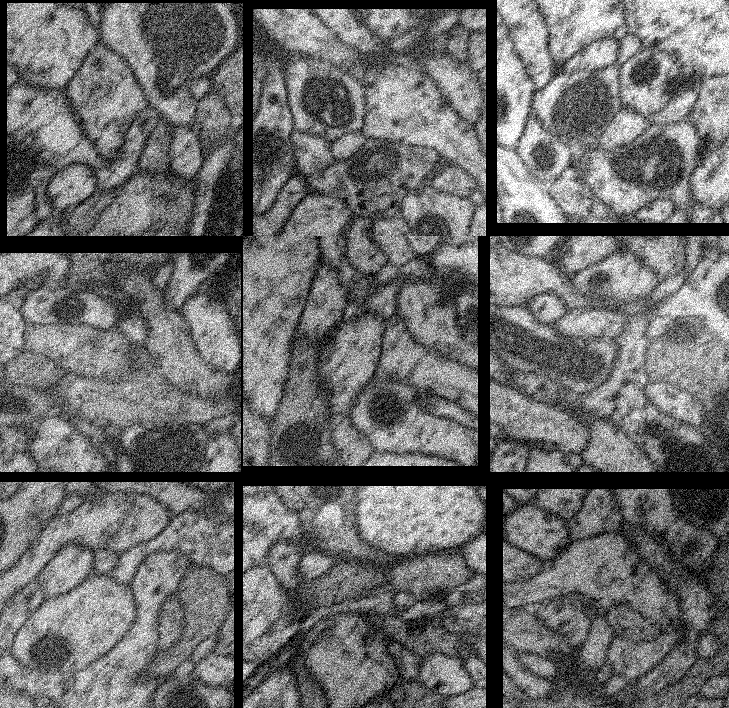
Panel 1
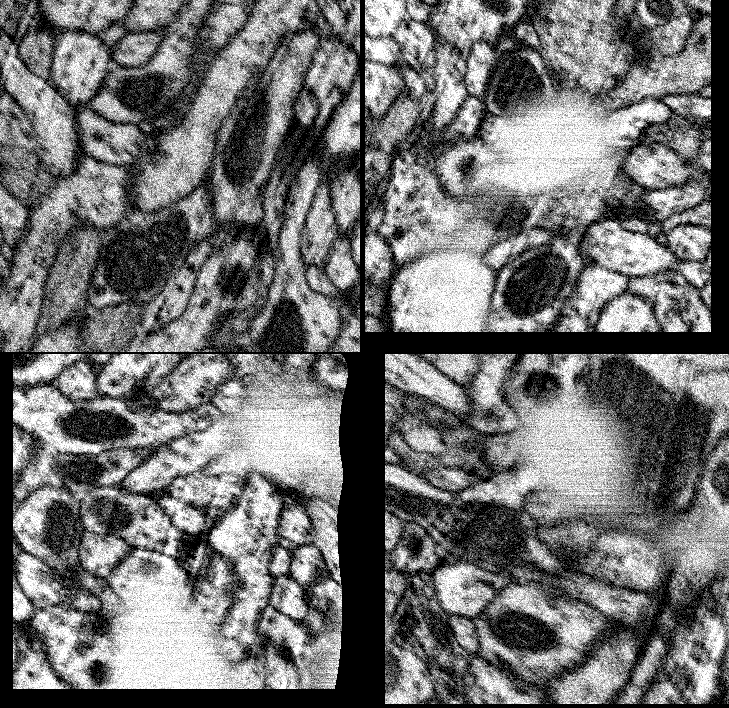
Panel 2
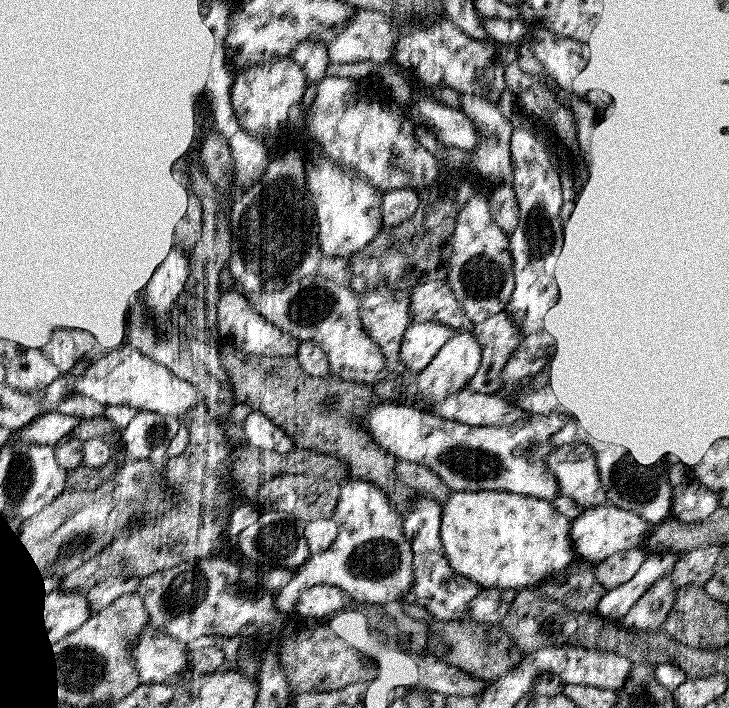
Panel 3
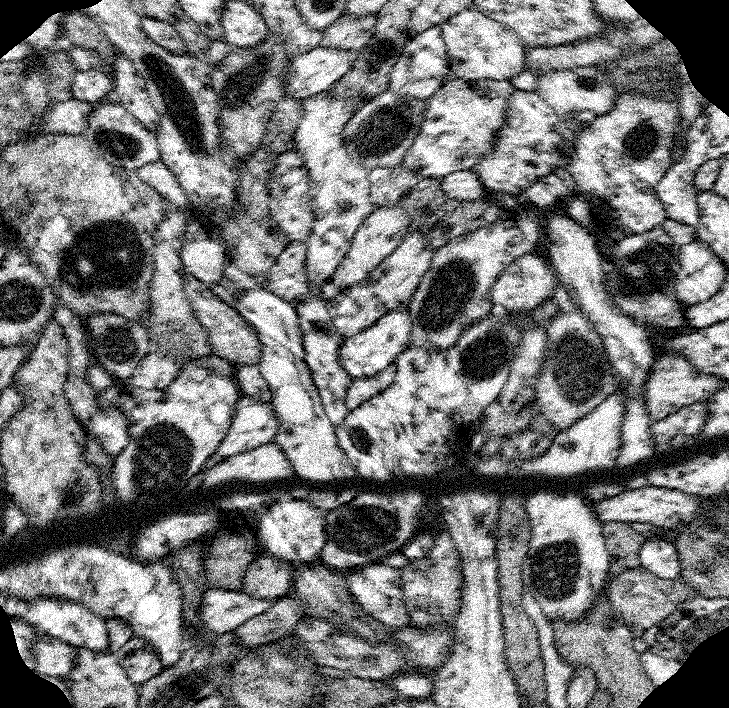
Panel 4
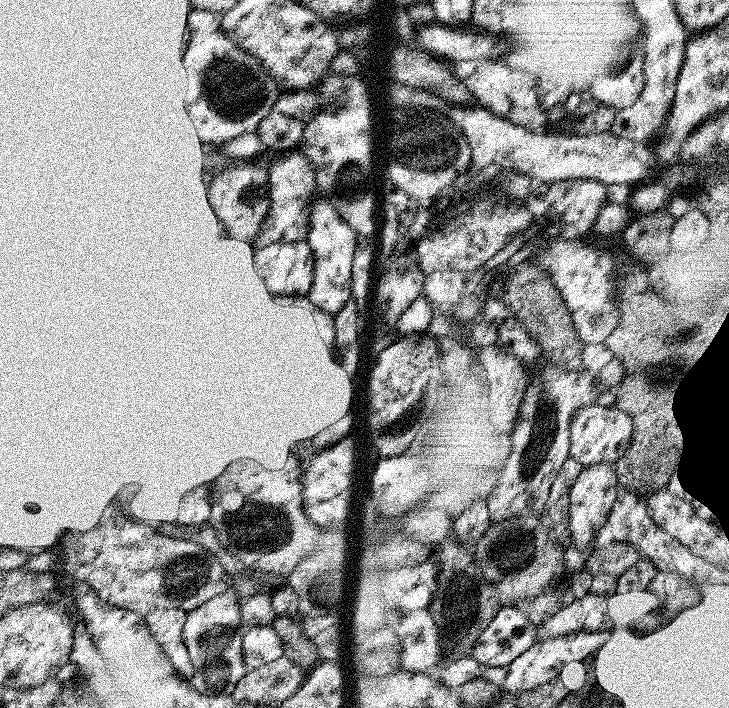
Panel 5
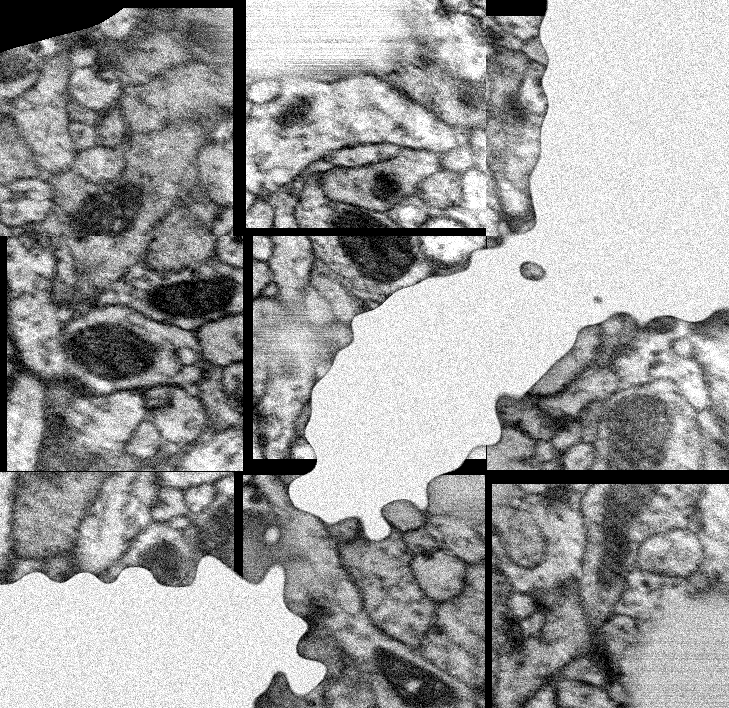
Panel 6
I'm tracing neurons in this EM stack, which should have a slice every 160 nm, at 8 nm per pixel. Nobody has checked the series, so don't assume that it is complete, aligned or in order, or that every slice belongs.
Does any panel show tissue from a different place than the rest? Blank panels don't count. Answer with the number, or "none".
none

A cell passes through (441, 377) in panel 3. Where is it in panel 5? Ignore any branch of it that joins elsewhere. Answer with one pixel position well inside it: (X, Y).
(333, 242)

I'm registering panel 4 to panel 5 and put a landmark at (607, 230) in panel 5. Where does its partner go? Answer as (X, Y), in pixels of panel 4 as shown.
(609, 496)

